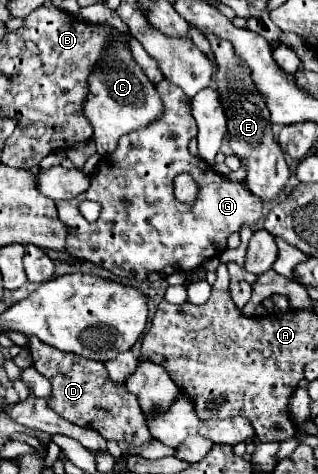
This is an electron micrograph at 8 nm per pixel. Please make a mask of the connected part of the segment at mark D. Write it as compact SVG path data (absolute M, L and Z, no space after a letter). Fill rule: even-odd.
M28 337L28 341L34 367L42 375L46 375L52 383L52 399L48 405L60 417L80 427L92 427L104 439L116 439L136 449L154 441L154 437L146 427L138 401L130 391L126 391L126 387L114 387L114 383L110 383L104 363L78 359L78 355L66 355L62 351L54 351L54 347L46 347L46 343L38 343L38 339Z

